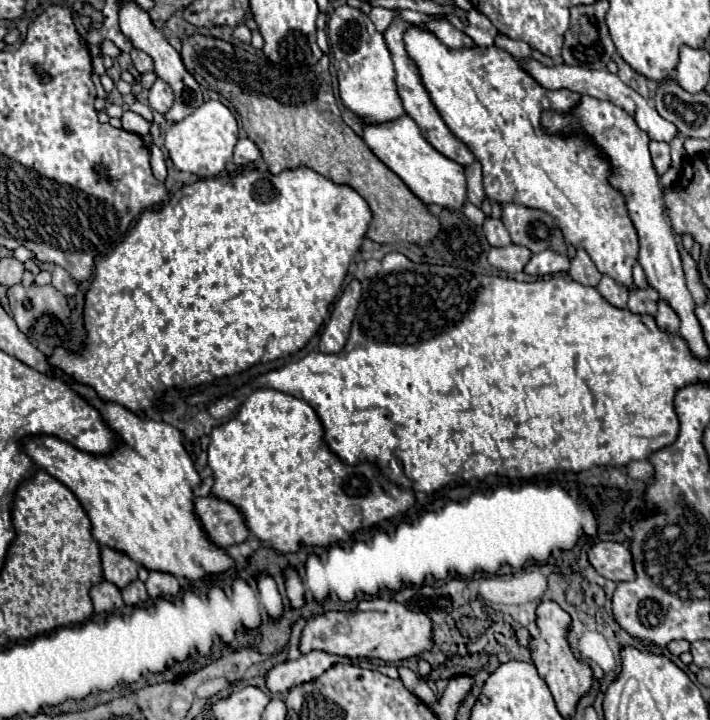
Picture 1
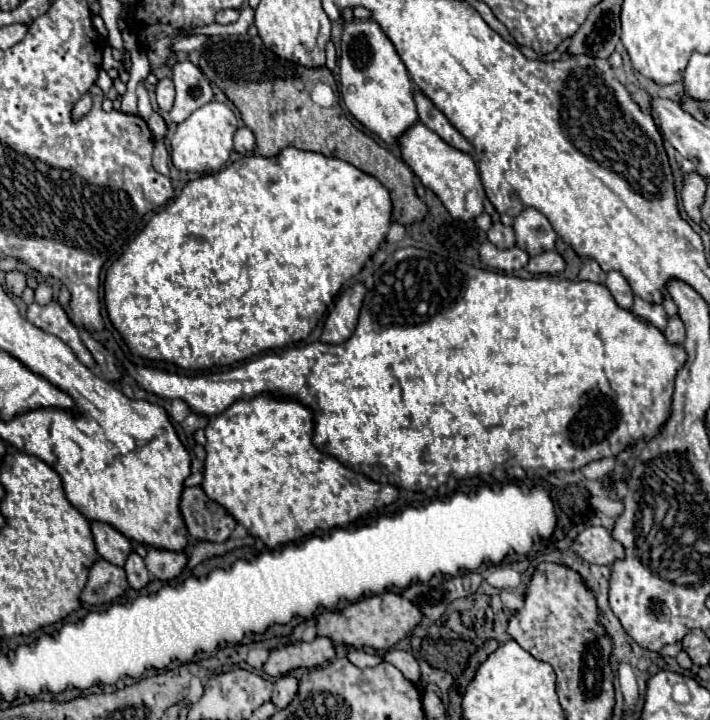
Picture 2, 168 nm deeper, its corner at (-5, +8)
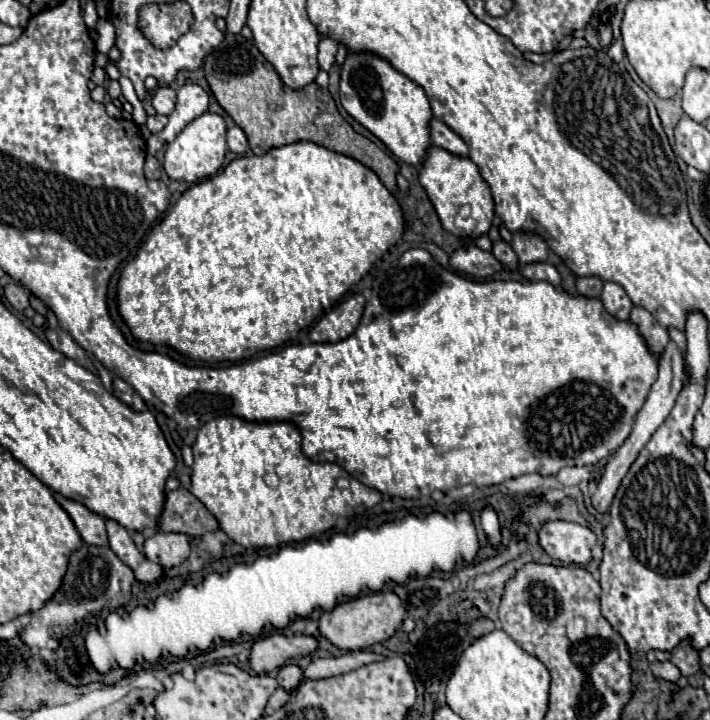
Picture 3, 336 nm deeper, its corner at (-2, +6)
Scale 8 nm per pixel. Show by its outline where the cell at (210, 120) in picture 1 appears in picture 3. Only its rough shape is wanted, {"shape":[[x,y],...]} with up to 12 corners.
{"shape":[[192,119],[164,153],[170,179],[216,175],[226,155],[226,121]]}

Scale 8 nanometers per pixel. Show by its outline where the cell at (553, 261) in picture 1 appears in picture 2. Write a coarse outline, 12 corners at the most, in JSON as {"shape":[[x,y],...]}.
{"shape":[[557,251],[531,257],[529,273],[561,275],[565,261]]}

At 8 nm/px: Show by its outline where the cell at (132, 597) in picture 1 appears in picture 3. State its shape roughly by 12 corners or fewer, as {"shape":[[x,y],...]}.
{"shape":[[106,521],[110,549],[130,569],[142,563],[130,533]]}

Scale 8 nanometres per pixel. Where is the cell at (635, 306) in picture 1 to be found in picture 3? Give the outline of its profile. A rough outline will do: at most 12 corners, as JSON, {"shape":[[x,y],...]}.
{"shape":[[634,307],[630,321],[638,325],[650,351],[660,355],[668,331],[644,307]]}

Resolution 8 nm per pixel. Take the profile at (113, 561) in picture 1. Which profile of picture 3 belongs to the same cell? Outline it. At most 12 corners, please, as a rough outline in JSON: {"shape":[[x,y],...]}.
{"shape":[[54,497],[84,543],[108,547],[106,521],[82,503]]}

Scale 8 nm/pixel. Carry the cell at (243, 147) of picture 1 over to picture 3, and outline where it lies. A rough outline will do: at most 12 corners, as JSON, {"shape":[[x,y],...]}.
{"shape":[[238,125],[228,129],[228,149],[248,153],[248,139]]}

